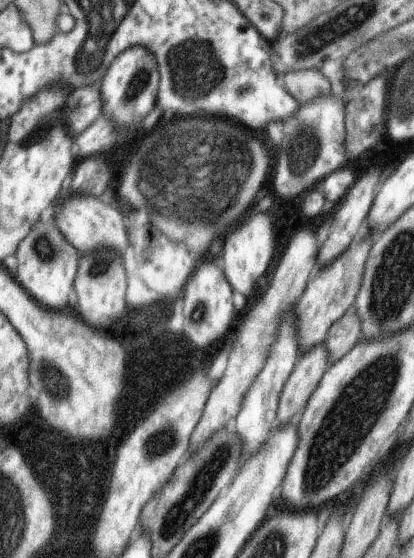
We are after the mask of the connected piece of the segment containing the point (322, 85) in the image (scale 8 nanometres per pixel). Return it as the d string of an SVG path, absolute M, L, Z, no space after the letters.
M294 70L283 74L286 79L288 92L294 97L299 104L306 104L318 96L332 94L330 82L316 70Z

